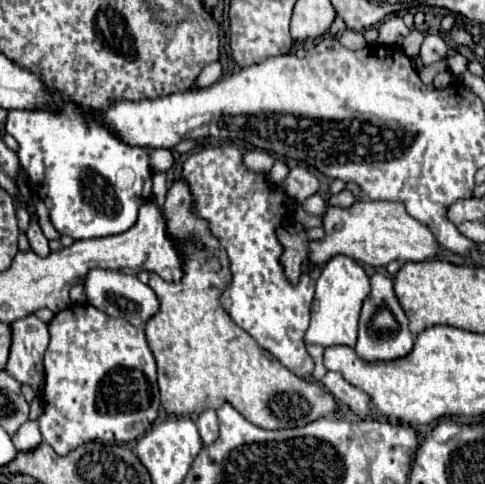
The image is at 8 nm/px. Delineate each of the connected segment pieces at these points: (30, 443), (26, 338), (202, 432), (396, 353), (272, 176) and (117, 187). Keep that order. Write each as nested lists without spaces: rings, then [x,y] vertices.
[[[27,420],[15,434],[13,434],[13,444],[17,450],[33,450],[41,442],[41,432],[35,422]]]
[[[35,314],[21,318],[11,324],[11,350],[9,350],[9,360],[5,366],[5,372],[11,374],[15,380],[21,384],[29,384],[35,392],[41,392],[43,388],[43,354],[49,344],[49,332],[47,324],[41,322]]]
[[[205,410],[199,414],[199,418],[195,420],[195,426],[199,430],[199,436],[205,444],[211,444],[217,440],[219,436],[219,422],[217,422],[217,414],[215,410]]]
[[[375,272],[371,278],[371,292],[361,308],[359,318],[359,340],[357,340],[357,354],[363,360],[393,360],[401,358],[411,352],[413,348],[413,334],[409,332],[407,316],[393,292],[393,282],[389,276]]]
[[[275,162],[273,168],[269,170],[267,178],[269,178],[269,182],[273,182],[273,184],[281,184],[281,182],[287,178],[287,174],[289,174],[289,166],[287,166],[285,162]]]
[[[75,106],[63,112],[9,110],[5,130],[17,140],[17,156],[29,176],[29,186],[45,202],[59,234],[87,240],[121,234],[135,224],[145,178],[151,178],[147,150],[119,142]]]

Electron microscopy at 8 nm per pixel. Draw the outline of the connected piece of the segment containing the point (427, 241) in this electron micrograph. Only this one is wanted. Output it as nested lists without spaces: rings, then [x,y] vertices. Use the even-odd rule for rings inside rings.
[[[319,194],[309,196],[303,202],[305,212],[313,216],[323,216],[323,228],[327,232],[325,238],[311,242],[309,262],[315,266],[323,266],[333,256],[349,256],[357,262],[365,262],[369,266],[387,266],[393,260],[403,262],[425,262],[429,258],[441,258],[451,264],[465,264],[465,258],[443,248],[429,226],[411,218],[401,202],[385,202],[385,200],[361,200],[351,208],[335,208],[327,206]]]

